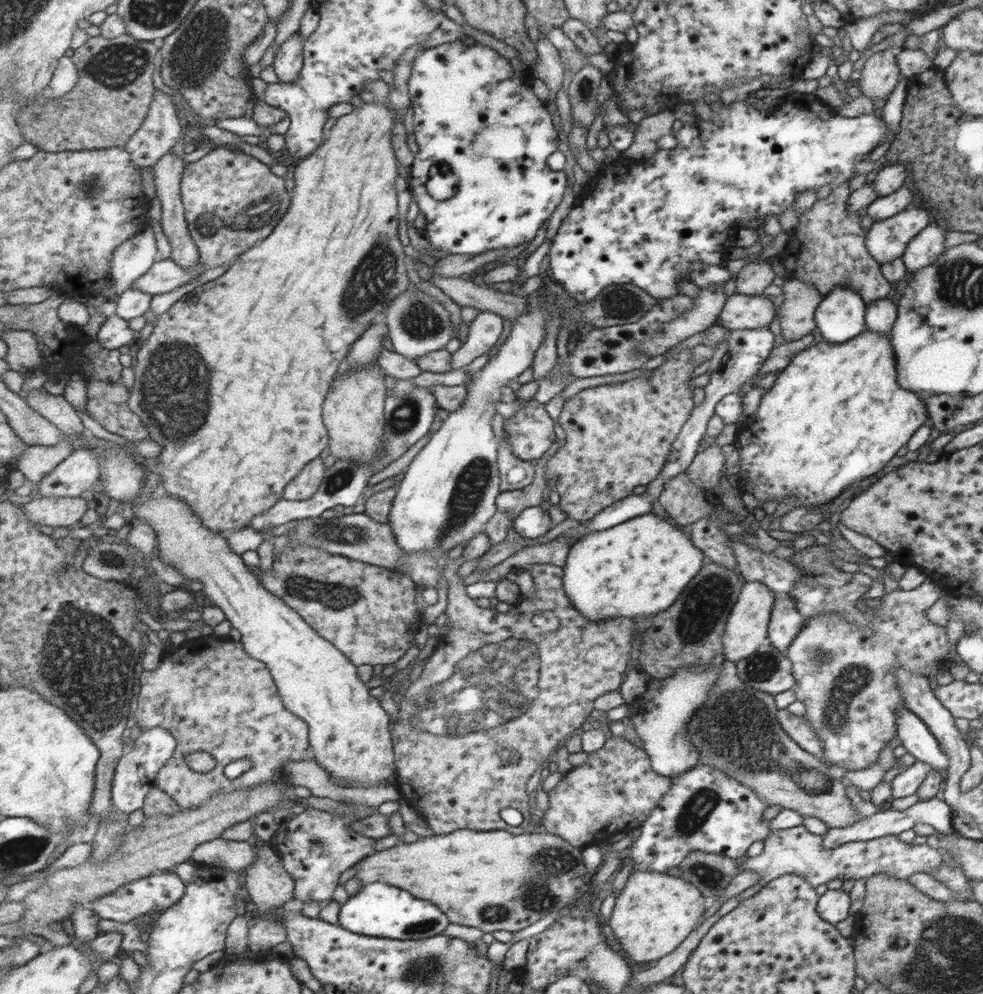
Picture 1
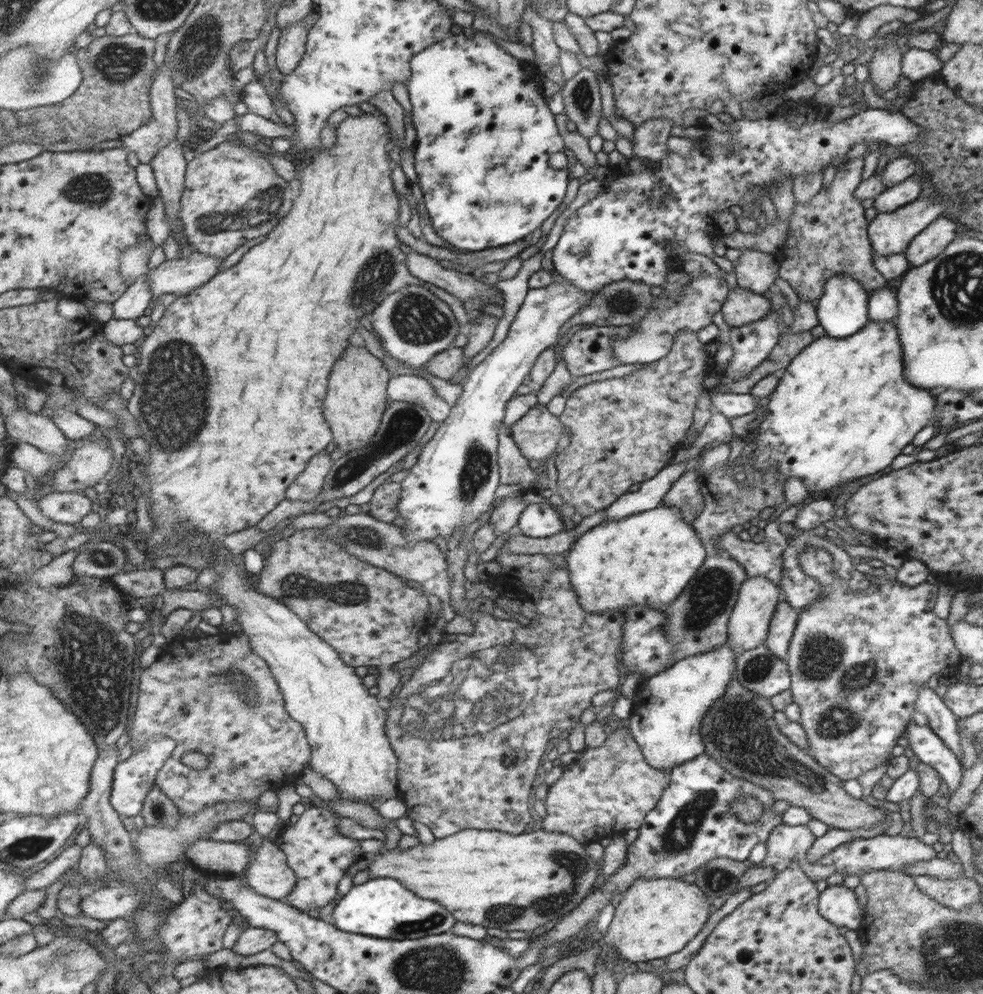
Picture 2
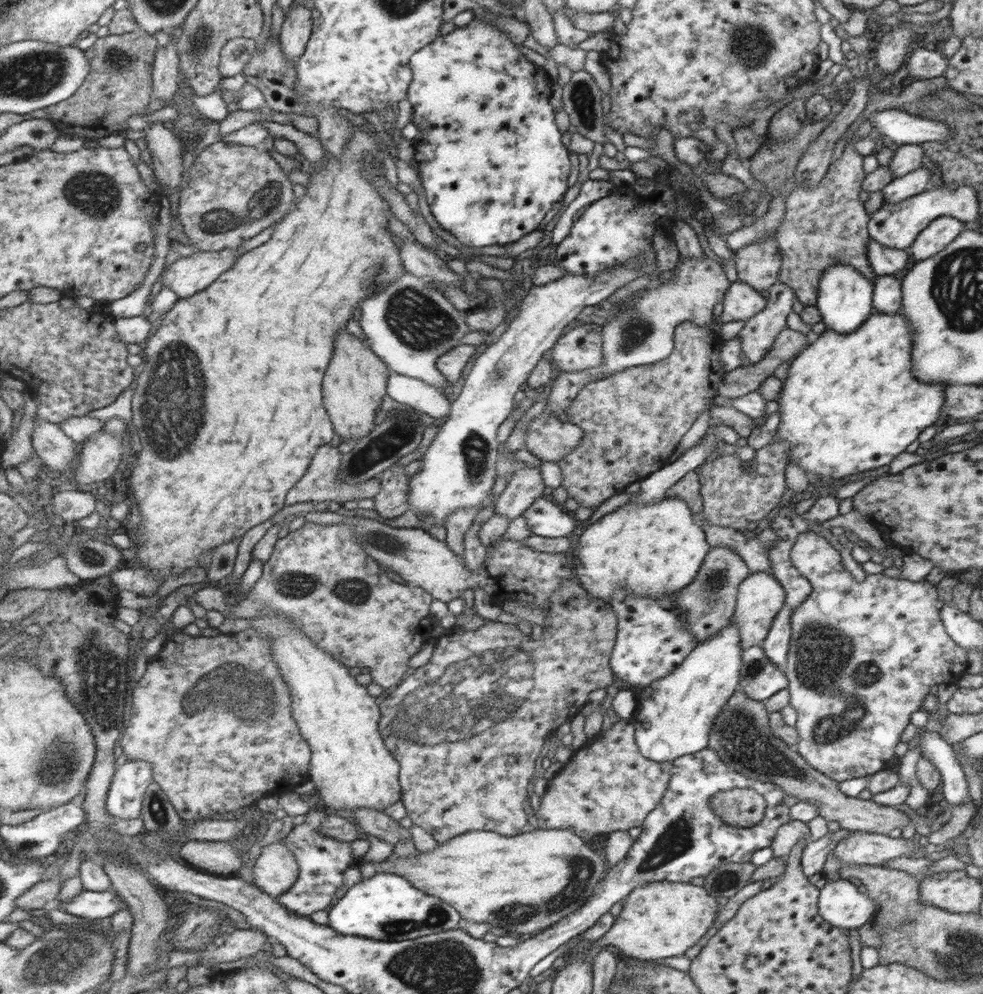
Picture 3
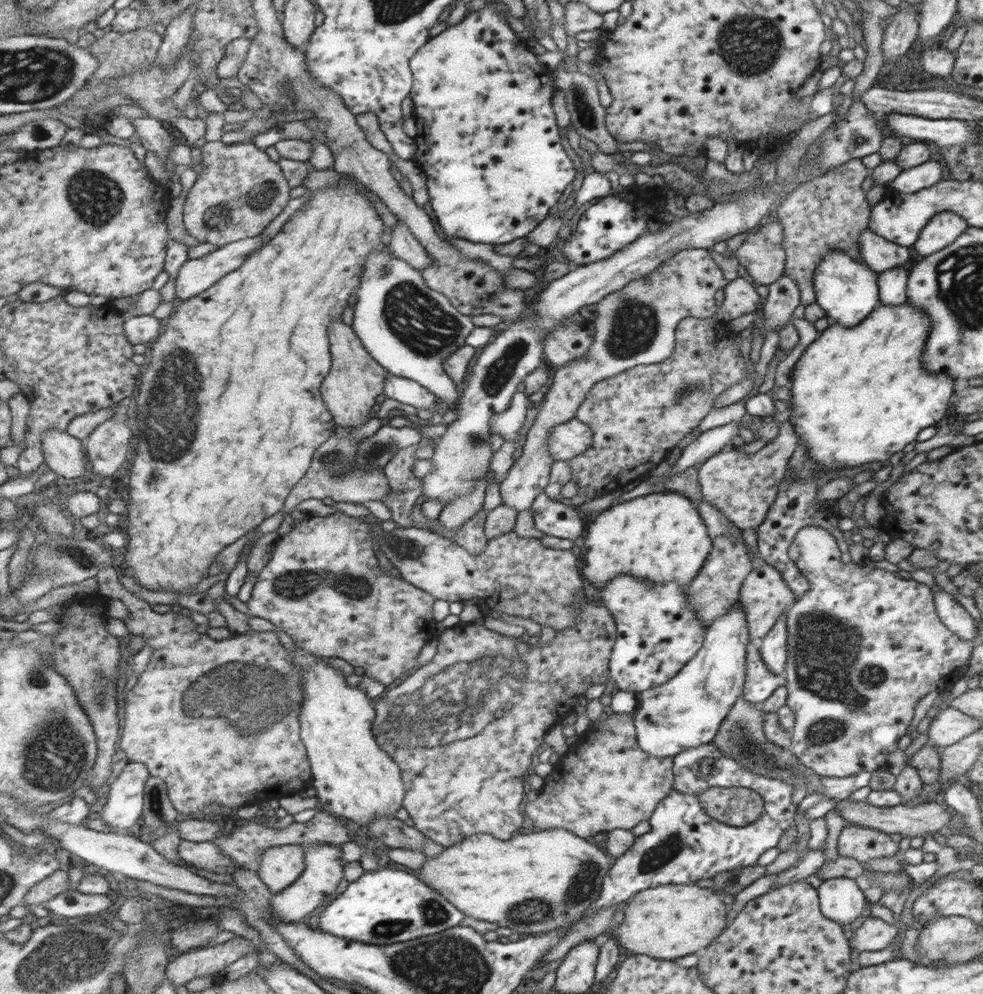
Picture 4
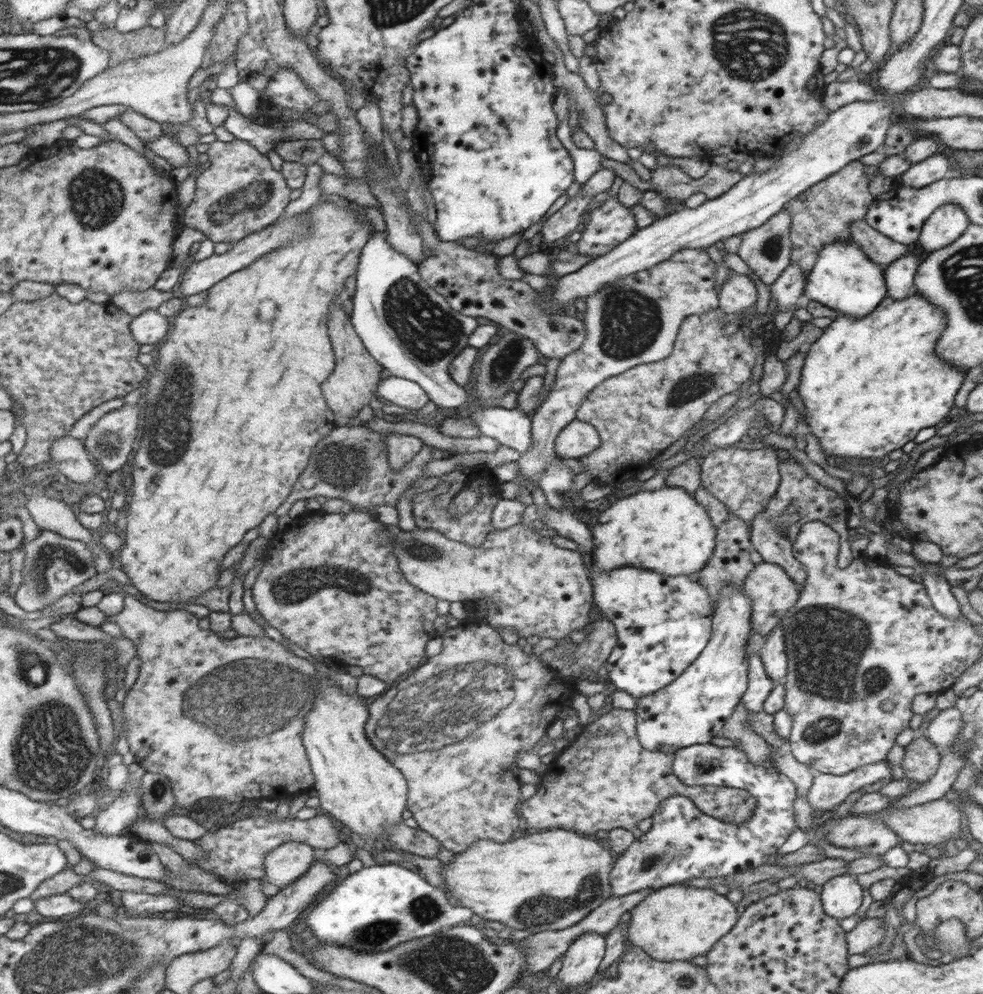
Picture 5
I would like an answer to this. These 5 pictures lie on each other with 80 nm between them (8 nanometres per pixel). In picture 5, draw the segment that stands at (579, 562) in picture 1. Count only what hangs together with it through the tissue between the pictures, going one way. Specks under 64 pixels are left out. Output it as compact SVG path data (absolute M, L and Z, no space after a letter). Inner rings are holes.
M663 486L660 490L635 492L611 504L602 505L589 528L596 546L592 570L597 569L598 572L609 572L614 568L633 564L639 568L651 568L651 572L659 572L664 576L693 575L710 561L717 540L717 528L713 525L711 516L691 498L691 494L678 487Z

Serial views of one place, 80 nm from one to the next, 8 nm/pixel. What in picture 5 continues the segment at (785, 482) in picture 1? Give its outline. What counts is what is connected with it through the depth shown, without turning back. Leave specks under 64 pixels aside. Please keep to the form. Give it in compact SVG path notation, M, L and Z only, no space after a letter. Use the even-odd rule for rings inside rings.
M915 293L901 300L886 297L873 311L861 318L852 318L847 314L837 315L827 327L822 329L820 337L808 347L805 347L806 355L803 358L799 383L795 388L801 402L804 404L805 424L802 425L801 429L817 438L819 448L821 448L825 457L831 454L831 456L841 456L841 458L883 458L891 450L899 450L905 442L913 440L913 436L918 434L918 431L921 431L922 428L937 427L937 422L943 420L945 414L949 412L949 408L953 406L953 396L955 396L957 388L961 386L961 382L963 382L967 373L965 368L958 368L958 365L942 360L942 357L935 353L937 340L939 340L939 336L945 331L945 328L945 312L942 312L942 309L938 308L938 305L935 305L933 301L927 300L926 296Z

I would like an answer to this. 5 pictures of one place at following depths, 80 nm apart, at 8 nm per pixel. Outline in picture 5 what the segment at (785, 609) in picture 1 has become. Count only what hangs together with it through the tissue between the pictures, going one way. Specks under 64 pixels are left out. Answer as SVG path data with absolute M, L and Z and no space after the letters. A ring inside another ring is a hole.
M778 624L765 638L766 642L757 652L764 671L773 682L784 682L789 664L789 658L786 656L785 633Z

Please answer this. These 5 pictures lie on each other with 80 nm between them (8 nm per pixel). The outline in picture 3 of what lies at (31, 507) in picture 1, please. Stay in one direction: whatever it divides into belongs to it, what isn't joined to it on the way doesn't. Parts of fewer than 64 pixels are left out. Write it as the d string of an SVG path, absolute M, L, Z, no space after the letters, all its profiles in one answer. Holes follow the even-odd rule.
M70 491L54 494L51 498L54 515L65 522L76 524L97 510L97 496L89 492Z

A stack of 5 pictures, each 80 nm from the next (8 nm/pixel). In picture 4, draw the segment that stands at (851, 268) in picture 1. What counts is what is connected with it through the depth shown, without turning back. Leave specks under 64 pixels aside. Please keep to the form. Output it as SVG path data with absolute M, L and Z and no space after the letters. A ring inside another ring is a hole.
M860 159L847 160L807 182L799 183L778 205L775 219L782 225L782 248L786 253L783 273L795 281L800 304L806 306L816 302L811 280L814 279L816 267L828 252L842 250L862 262L859 238L862 231L869 227L871 206L861 191L861 184L870 171L861 164Z

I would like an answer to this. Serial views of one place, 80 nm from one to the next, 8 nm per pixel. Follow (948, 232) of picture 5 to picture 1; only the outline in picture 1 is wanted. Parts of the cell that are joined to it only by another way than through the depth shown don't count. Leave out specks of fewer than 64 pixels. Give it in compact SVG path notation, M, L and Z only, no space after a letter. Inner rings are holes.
M942 223L928 224L907 243L906 250L900 256L907 273L929 266L943 251L943 233L947 231Z

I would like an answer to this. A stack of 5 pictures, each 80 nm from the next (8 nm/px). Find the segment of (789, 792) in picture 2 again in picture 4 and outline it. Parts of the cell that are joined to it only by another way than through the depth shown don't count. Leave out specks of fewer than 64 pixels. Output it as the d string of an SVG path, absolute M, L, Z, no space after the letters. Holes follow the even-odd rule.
M739 696L730 706L725 718L719 723L715 740L713 739L710 743L719 748L725 754L725 757L739 762L739 765L746 768L749 772L759 776L766 776L767 778L782 780L785 784L790 784L790 786L794 786L792 776L798 774L798 776L804 778L804 789L807 793L820 792L822 790L822 777L806 766L799 764L797 758L792 756L790 752L783 752L782 747L767 739L763 730L764 713L758 705ZM850 799L838 800L832 810L838 812L847 821L848 824L856 824L857 826L864 826L869 830L875 830L886 834L901 834L903 837L915 838L925 834L939 834L942 826L949 822L949 813L941 804L933 802L926 802L915 806L907 806L897 804L892 807L876 807L870 805L867 801L851 801Z

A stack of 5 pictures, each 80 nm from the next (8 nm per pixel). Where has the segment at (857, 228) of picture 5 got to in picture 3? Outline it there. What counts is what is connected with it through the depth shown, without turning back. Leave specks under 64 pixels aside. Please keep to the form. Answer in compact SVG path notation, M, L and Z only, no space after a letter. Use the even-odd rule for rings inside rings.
M869 239L866 243L866 256L869 258L870 267L878 276L895 274L905 268L907 264L907 250L901 248L887 248Z

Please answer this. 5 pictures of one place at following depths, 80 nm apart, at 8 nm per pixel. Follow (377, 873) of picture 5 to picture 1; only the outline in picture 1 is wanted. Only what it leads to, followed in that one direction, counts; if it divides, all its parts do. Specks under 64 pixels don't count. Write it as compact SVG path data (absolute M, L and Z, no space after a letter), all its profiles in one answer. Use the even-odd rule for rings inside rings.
M379 881L361 887L340 907L339 925L354 933L393 940L421 940L440 934L449 924L445 914L427 900L417 900L398 885Z

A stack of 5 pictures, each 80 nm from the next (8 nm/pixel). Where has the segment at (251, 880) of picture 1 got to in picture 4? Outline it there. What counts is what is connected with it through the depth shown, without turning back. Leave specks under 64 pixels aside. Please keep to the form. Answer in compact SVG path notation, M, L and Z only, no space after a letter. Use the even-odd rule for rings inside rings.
M283 845L263 852L258 874L274 894L289 888L306 867L306 852L300 845Z

